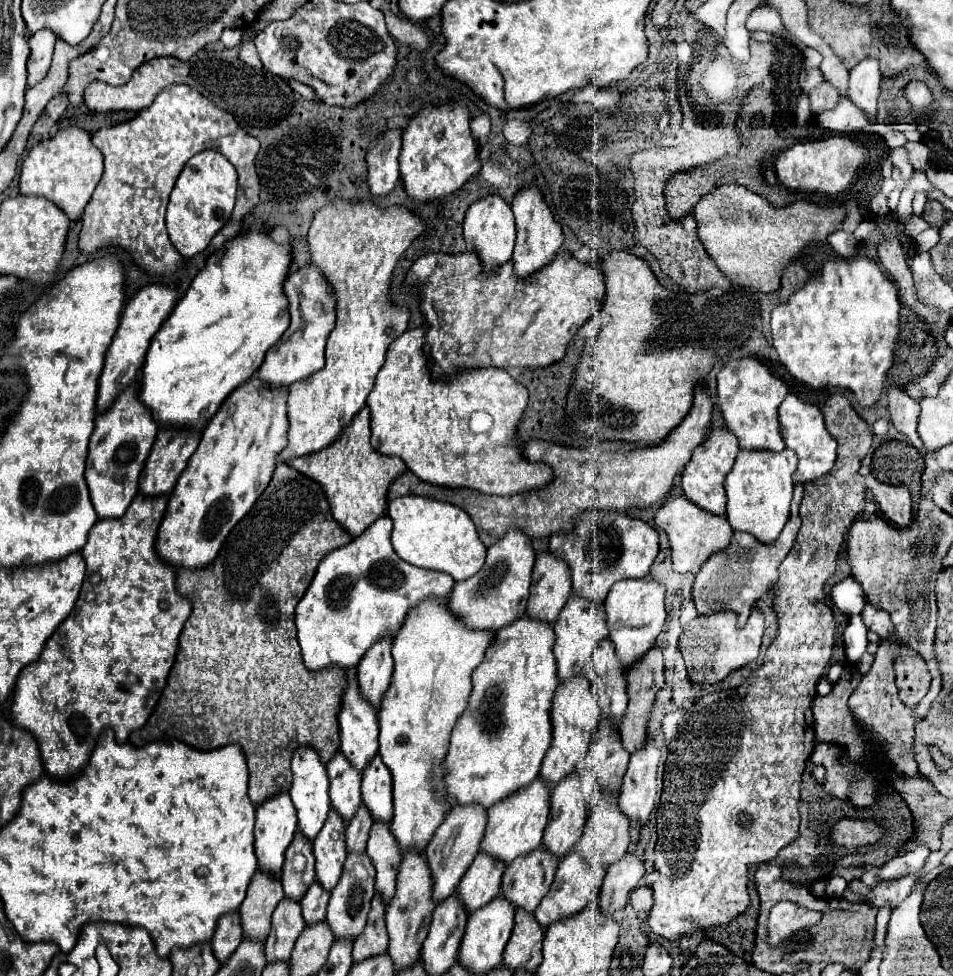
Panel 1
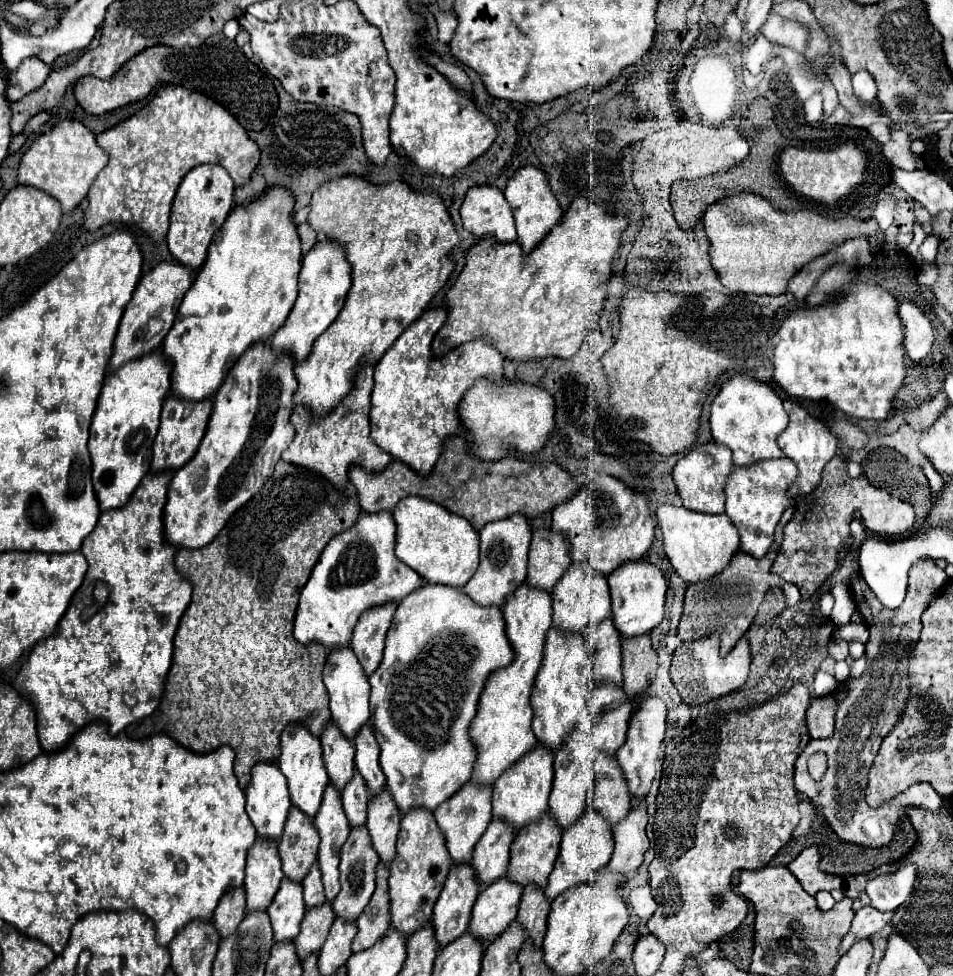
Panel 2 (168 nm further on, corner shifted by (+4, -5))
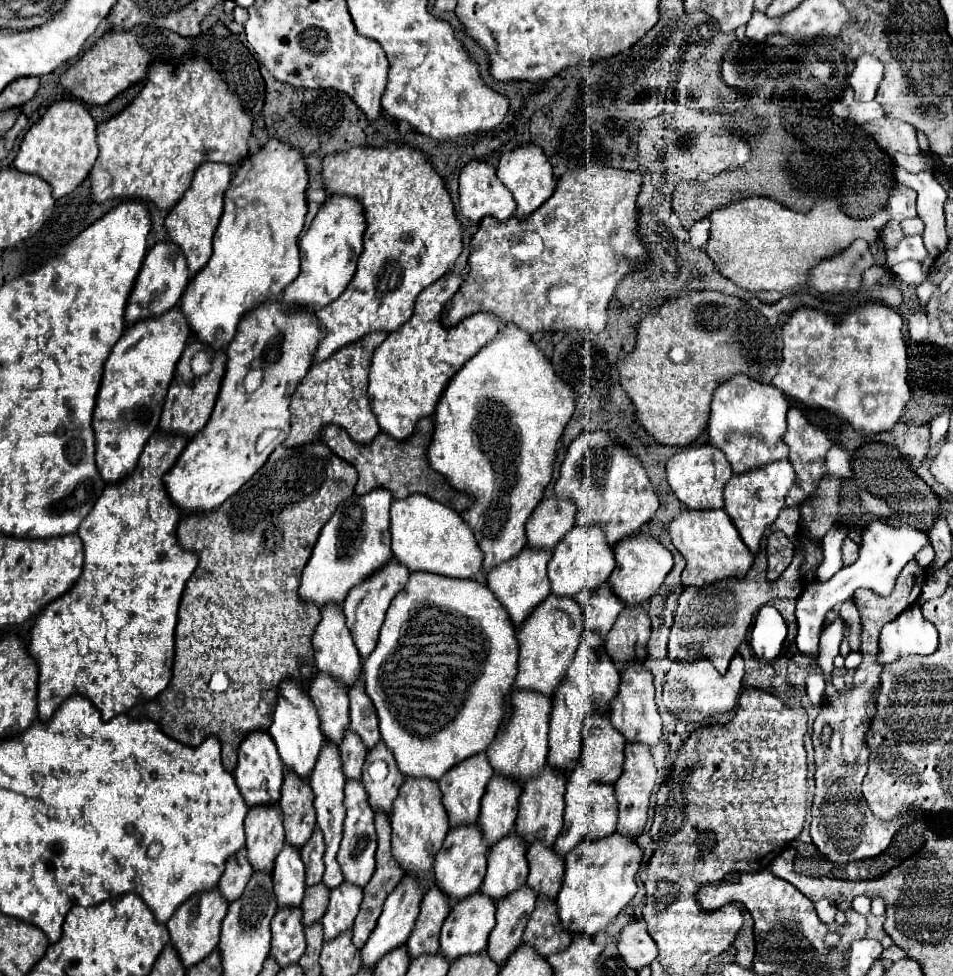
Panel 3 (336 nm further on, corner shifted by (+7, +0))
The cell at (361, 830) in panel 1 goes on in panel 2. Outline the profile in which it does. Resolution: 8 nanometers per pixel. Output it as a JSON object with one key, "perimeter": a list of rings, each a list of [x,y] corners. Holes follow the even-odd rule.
{"perimeter":[[[355,770],[353,778],[343,788],[343,808],[345,808],[345,814],[347,814],[351,826],[365,824],[367,804],[369,804],[369,788],[367,788],[363,776]]]}

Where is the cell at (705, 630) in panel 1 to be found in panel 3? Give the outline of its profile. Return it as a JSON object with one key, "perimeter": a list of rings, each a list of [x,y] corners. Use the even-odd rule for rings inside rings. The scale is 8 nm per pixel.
{"perimeter":[[[742,655],[732,657],[732,663],[724,675],[716,673],[712,663],[708,663],[706,659],[672,661],[670,671],[666,673],[666,679],[664,679],[664,705],[678,719],[690,717],[690,721],[700,723],[702,719],[714,715],[714,713],[726,713],[726,711],[734,709],[736,699],[740,695],[740,687],[742,687],[742,677],[744,677]]]}

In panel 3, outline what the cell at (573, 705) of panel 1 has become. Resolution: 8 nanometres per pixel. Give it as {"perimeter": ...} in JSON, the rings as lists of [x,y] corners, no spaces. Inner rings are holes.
{"perimeter":[[[550,595],[536,613],[532,613],[524,627],[518,629],[518,643],[520,643],[520,661],[518,661],[518,675],[514,687],[520,691],[536,691],[546,699],[554,699],[556,689],[564,683],[568,667],[576,657],[578,643],[582,639],[582,615],[580,605],[574,599],[554,597]]]}

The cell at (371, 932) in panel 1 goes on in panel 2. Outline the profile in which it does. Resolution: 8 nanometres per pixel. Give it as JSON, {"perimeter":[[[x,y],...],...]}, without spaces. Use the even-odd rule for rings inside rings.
{"perimeter":[[[385,862],[377,864],[377,888],[371,896],[371,902],[361,912],[357,920],[357,936],[353,940],[353,952],[361,952],[371,948],[389,928],[389,868]]]}

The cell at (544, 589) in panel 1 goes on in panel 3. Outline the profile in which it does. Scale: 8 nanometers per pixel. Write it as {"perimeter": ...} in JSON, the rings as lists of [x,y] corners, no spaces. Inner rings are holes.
{"perimeter":[[[554,497],[540,501],[526,523],[526,547],[552,553],[560,539],[572,529],[574,513],[576,507],[570,501],[556,501]]]}

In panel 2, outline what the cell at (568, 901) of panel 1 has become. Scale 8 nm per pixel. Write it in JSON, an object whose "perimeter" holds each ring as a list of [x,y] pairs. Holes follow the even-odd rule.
{"perimeter":[[[589,806],[583,816],[569,826],[563,832],[563,840],[561,840],[561,852],[557,856],[555,868],[549,874],[549,882],[545,886],[545,894],[549,898],[557,898],[561,892],[565,892],[567,888],[587,882],[591,880],[591,876],[595,876],[595,872],[599,868],[603,868],[613,852],[613,834],[611,834],[611,824],[597,812],[595,806]]]}

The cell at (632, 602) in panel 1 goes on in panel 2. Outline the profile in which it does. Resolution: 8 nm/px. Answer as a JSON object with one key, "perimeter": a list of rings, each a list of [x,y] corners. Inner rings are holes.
{"perimeter":[[[643,560],[621,564],[615,572],[611,572],[611,576],[607,576],[607,582],[611,590],[613,622],[623,638],[649,634],[663,620],[667,578],[663,570],[659,570],[655,564]]]}

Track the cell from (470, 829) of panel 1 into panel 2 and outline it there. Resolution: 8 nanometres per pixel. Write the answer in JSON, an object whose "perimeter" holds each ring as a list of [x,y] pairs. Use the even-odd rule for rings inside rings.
{"perimeter":[[[467,782],[447,802],[443,802],[443,804],[439,804],[439,808],[435,808],[435,820],[441,828],[441,832],[445,834],[447,850],[449,850],[455,864],[471,860],[471,852],[473,852],[475,844],[479,842],[479,838],[487,830],[491,816],[493,816],[491,814],[491,792],[493,792],[493,786],[485,788],[485,786],[479,786],[475,782],[473,784]]]}

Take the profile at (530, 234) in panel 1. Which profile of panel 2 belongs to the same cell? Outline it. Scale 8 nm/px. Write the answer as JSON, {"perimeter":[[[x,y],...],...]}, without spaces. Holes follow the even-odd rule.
{"perimeter":[[[523,166],[523,168],[515,170],[515,174],[507,180],[507,186],[503,192],[505,192],[509,206],[513,208],[517,236],[519,236],[517,240],[519,240],[523,252],[531,252],[533,246],[537,246],[539,240],[543,240],[543,234],[547,234],[561,220],[563,210],[551,192],[545,172],[535,166]]]}

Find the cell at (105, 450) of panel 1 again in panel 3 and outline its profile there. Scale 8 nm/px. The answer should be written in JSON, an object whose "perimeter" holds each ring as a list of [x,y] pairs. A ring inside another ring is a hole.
{"perimeter":[[[178,307],[156,317],[144,319],[118,339],[104,363],[104,375],[94,409],[96,465],[106,483],[120,483],[128,477],[140,459],[140,451],[156,431],[164,395],[174,377],[176,363],[188,343],[188,325]]]}

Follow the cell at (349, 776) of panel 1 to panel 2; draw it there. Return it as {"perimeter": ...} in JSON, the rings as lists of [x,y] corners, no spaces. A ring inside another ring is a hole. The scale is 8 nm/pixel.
{"perimeter":[[[331,718],[321,732],[321,744],[329,778],[343,790],[355,772],[355,744],[335,726]]]}

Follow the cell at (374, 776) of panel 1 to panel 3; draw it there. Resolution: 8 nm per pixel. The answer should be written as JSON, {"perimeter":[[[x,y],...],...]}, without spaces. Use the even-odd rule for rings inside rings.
{"perimeter":[[[358,681],[350,691],[350,729],[362,739],[364,747],[370,751],[380,743],[380,731],[378,731],[378,717],[374,711],[372,701],[364,693],[364,683]]]}

